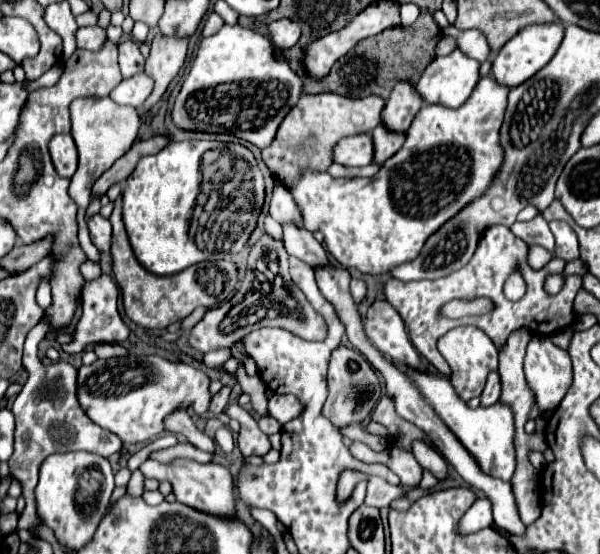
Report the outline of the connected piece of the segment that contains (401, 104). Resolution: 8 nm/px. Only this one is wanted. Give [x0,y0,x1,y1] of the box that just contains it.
[383,81,423,131]

